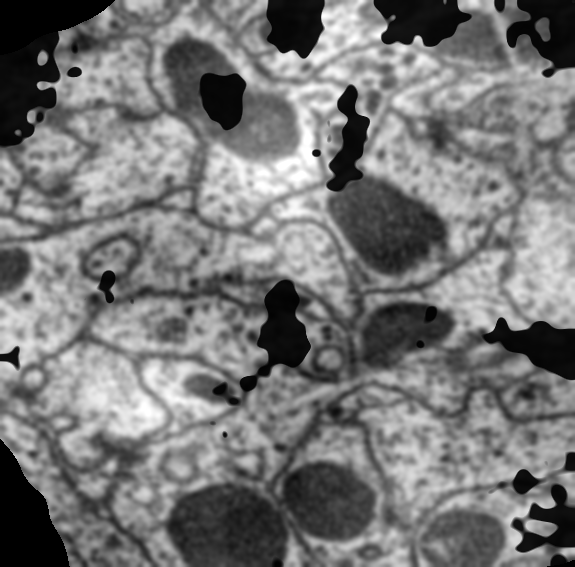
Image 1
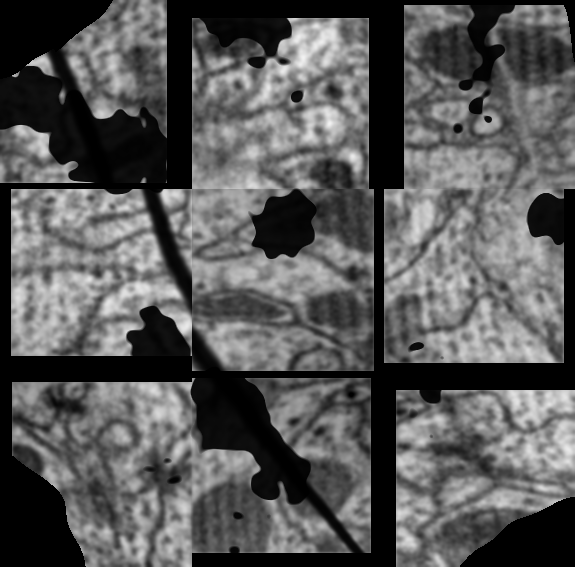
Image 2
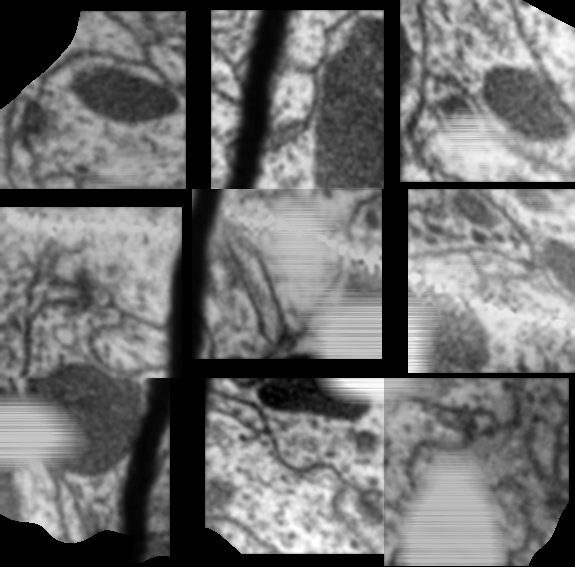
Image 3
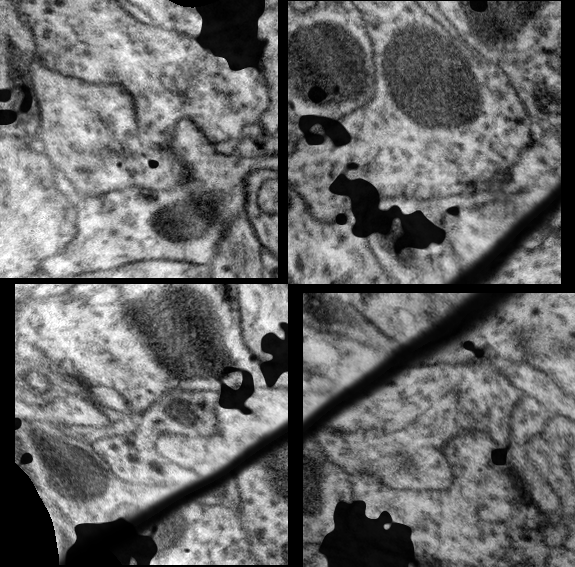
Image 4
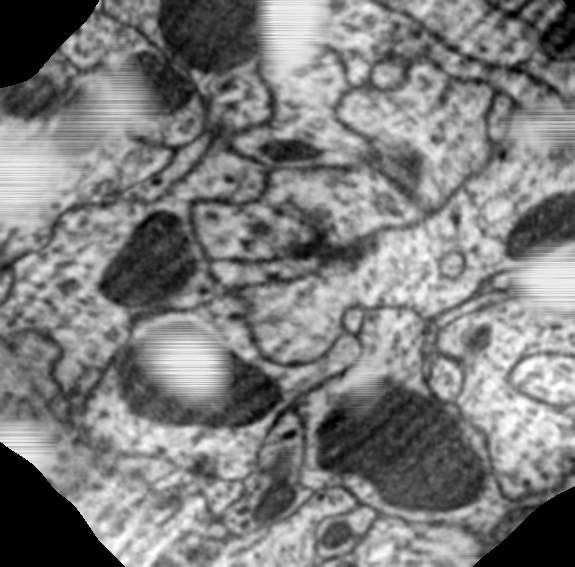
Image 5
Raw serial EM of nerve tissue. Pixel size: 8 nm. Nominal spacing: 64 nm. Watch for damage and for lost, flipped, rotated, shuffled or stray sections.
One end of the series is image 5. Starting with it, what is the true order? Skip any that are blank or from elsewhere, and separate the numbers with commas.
5, 3, 1, 4, 2

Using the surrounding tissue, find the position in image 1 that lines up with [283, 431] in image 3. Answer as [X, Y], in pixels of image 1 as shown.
[417, 388]

